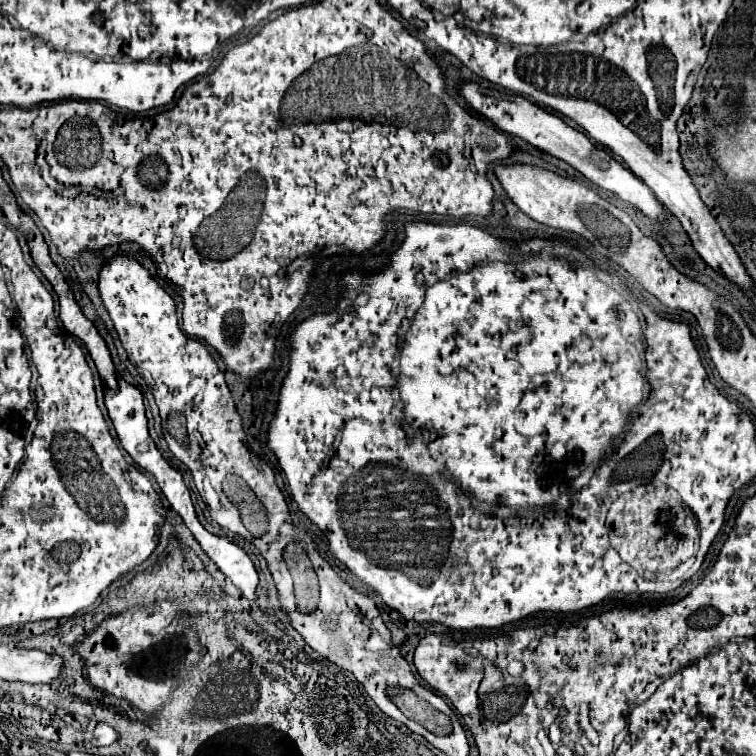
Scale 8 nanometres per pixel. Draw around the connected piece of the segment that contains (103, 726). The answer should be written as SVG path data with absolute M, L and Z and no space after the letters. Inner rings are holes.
M99 723L95 727L95 733L93 733L93 745L97 747L103 747L103 745L113 745L115 741L119 741L119 733L109 727L107 723Z

